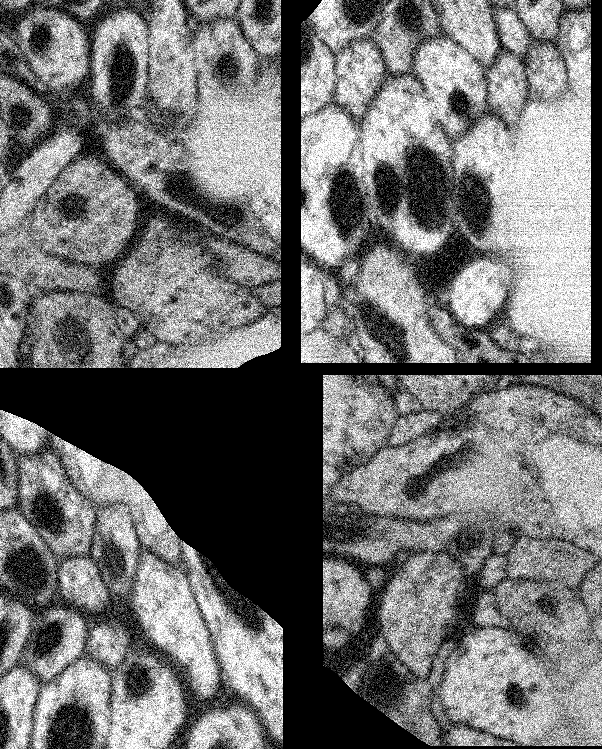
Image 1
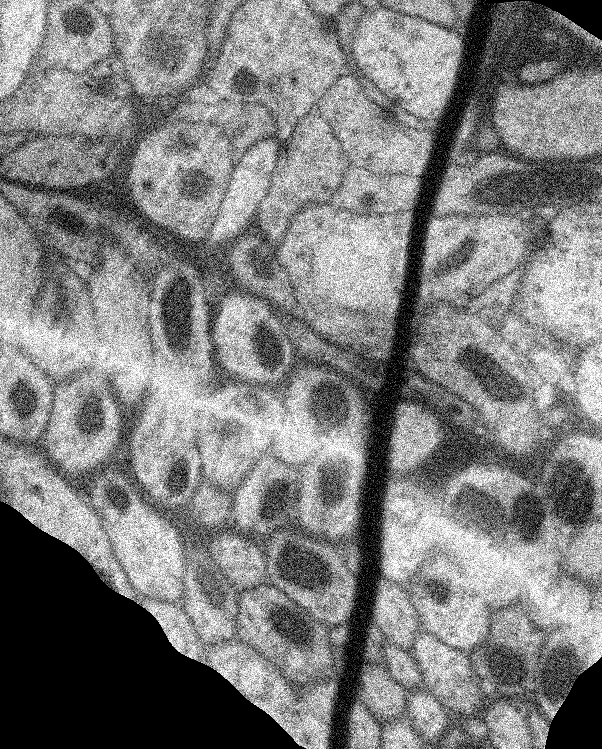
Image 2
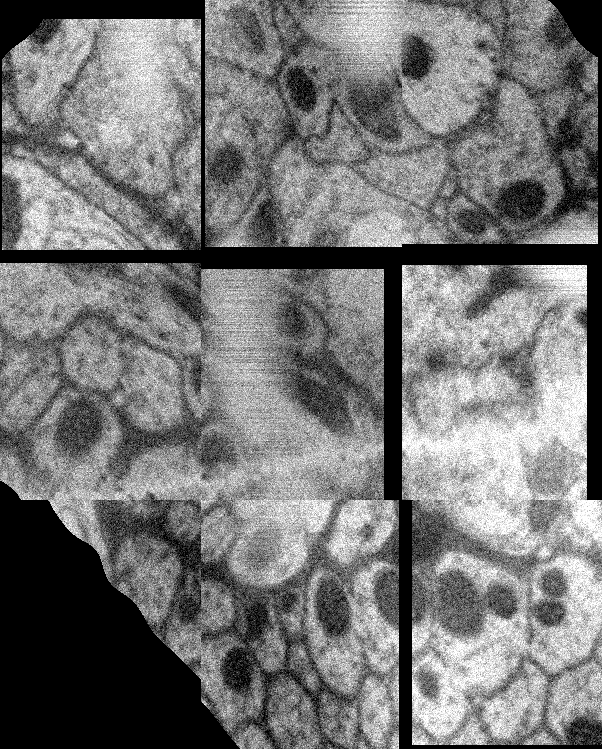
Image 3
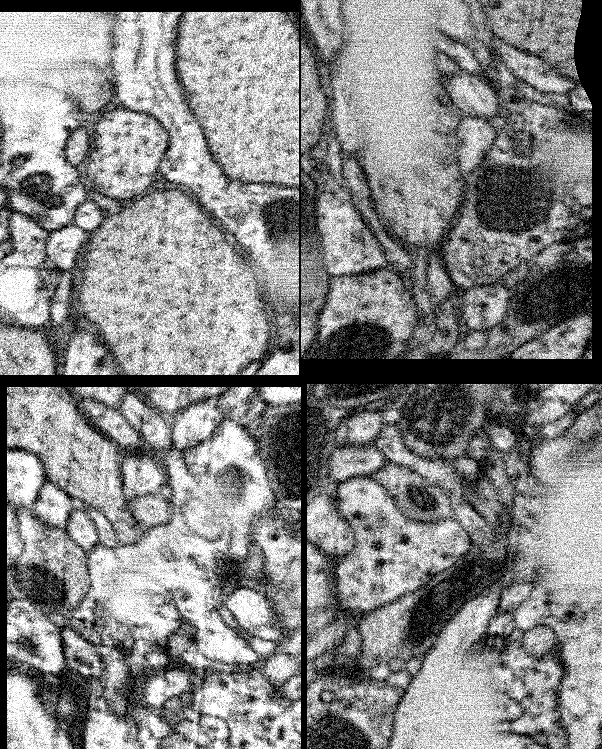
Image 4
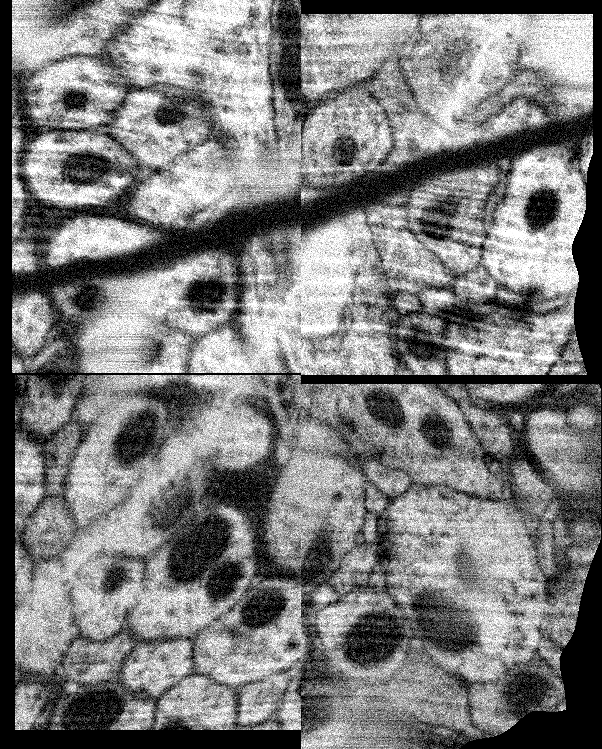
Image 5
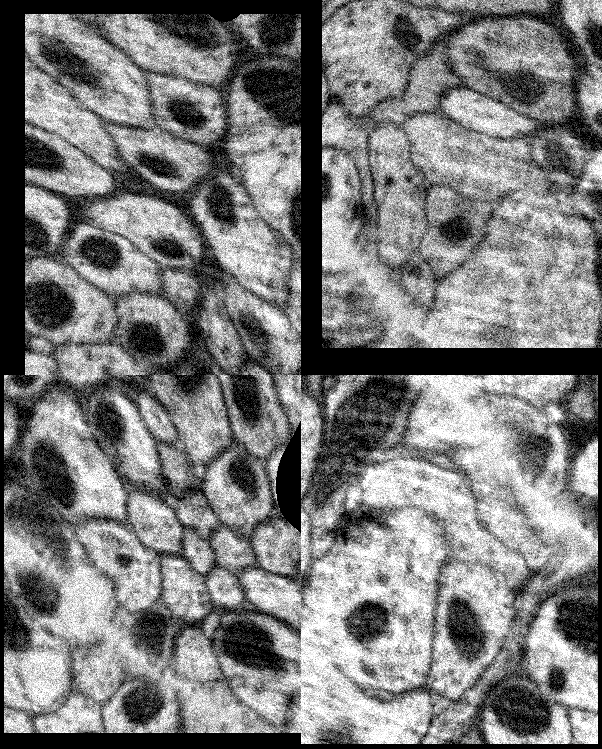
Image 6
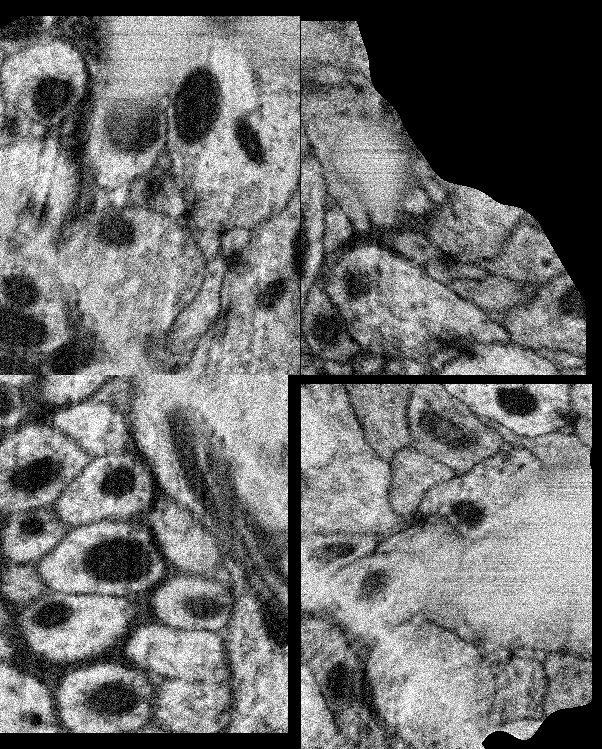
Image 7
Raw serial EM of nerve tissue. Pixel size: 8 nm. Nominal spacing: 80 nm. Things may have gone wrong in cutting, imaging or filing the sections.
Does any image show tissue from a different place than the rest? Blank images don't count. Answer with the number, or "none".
4

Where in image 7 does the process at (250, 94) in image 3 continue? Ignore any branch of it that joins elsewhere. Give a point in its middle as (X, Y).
(428, 536)

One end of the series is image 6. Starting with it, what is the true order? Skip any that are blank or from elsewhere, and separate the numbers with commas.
6, 2, 1, 5, 7, 3

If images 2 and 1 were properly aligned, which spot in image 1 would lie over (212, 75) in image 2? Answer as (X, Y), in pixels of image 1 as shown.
(34, 313)

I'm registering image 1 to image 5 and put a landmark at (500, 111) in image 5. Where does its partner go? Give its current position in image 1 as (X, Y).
(13, 355)

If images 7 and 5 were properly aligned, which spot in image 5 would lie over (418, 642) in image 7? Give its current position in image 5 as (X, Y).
(352, 65)

